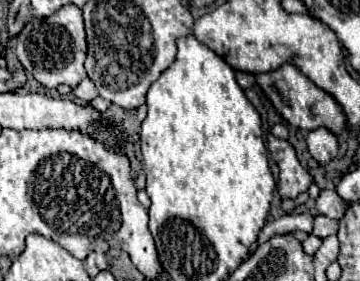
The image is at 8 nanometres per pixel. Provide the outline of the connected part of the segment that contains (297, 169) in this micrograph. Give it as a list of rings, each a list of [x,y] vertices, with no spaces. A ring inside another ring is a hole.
[[[272,133],[268,135],[266,147],[280,167],[280,181],[278,181],[278,195],[296,199],[302,191],[308,191],[310,183],[314,181],[312,175],[300,165],[296,149],[286,141],[278,139]]]

